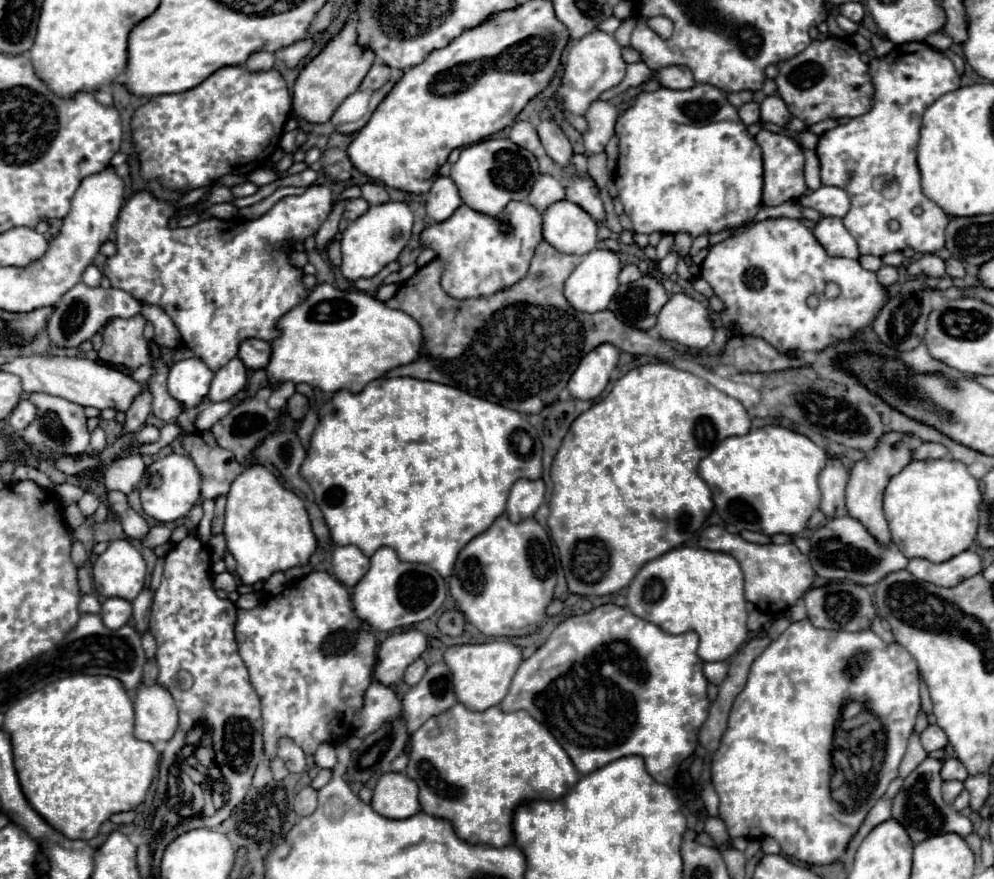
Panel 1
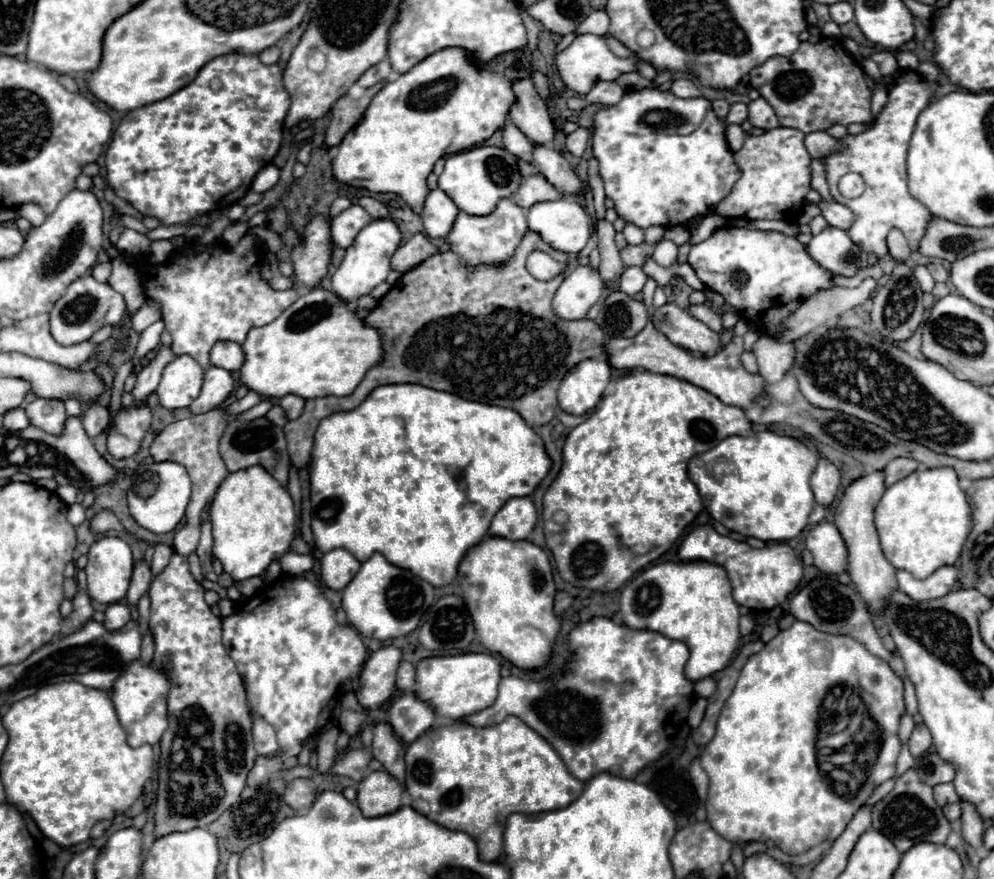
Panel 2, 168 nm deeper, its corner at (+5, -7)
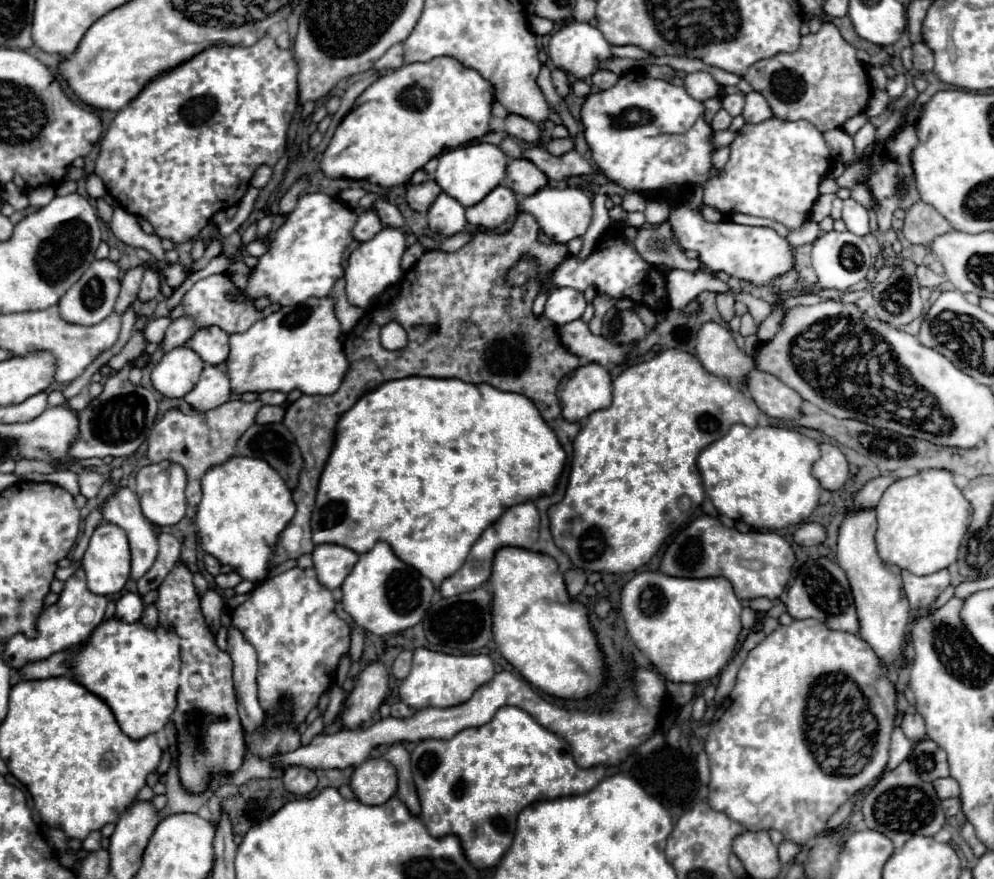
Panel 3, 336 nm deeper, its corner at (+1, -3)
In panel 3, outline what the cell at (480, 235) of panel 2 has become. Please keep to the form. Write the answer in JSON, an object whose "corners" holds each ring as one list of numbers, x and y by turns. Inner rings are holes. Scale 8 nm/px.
{"corners":[[497,186,491,194,485,196,485,200,467,208,465,212,467,212,469,226,493,232,507,220,515,222,515,216,519,214,519,206,515,194,509,188]]}

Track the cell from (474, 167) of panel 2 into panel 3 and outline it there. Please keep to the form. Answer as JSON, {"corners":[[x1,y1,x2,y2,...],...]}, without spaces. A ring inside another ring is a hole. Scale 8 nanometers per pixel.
{"corners":[[467,144,455,150,447,150,439,156,439,166,435,172,435,182,445,194,459,200,459,204,475,206,479,204,493,188,497,188,507,176,507,154,495,144]]}

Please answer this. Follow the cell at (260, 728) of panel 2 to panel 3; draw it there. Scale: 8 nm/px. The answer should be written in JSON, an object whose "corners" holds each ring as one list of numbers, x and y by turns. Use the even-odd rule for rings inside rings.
{"corners":[[229,628,229,654,233,660,233,680,235,680,235,694,237,694,237,708,241,722,247,734,253,734,265,724,265,712,259,706,257,698,257,654,255,648,243,640,241,632]]}

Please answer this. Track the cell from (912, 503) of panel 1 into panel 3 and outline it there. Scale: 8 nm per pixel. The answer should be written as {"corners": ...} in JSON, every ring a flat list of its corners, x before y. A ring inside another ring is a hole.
{"corners":[[921,470,915,476,893,482,877,510,877,550,883,562,905,568,917,576,933,574,957,562,959,544,971,524,971,504,953,482,949,470]]}

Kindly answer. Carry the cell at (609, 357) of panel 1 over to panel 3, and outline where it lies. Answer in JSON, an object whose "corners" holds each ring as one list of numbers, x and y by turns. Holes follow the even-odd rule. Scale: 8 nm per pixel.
{"corners":[[601,364,579,366,571,376,565,376,557,388,563,418,583,422,591,412,611,404,611,376]]}

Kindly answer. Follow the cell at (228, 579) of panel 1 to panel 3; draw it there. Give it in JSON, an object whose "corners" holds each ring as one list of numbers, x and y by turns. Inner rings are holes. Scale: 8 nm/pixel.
{"corners":[[209,588,209,590,203,594,203,598,201,598,201,610,203,610,205,618,207,618,209,628,217,634,217,630,219,630,219,616,221,616,221,612,225,610,225,600,223,600,223,596,221,596,217,590]]}

